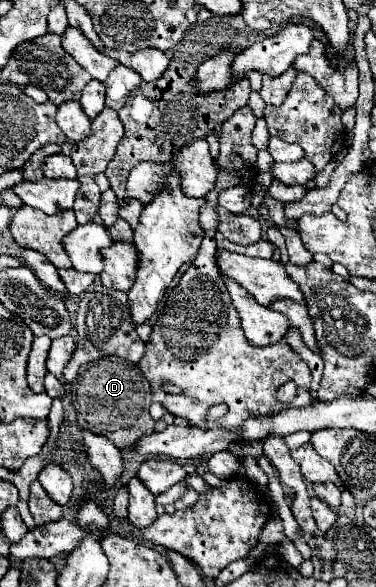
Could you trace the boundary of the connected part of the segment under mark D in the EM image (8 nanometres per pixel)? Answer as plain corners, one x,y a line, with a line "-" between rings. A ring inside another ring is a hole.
100,360
96,364
82,364
76,380
70,386
70,392
80,428
106,436
120,450
130,448
134,440
154,432
154,420
148,414
148,406
152,404
150,384
144,380
140,368
134,364
106,366
106,360

